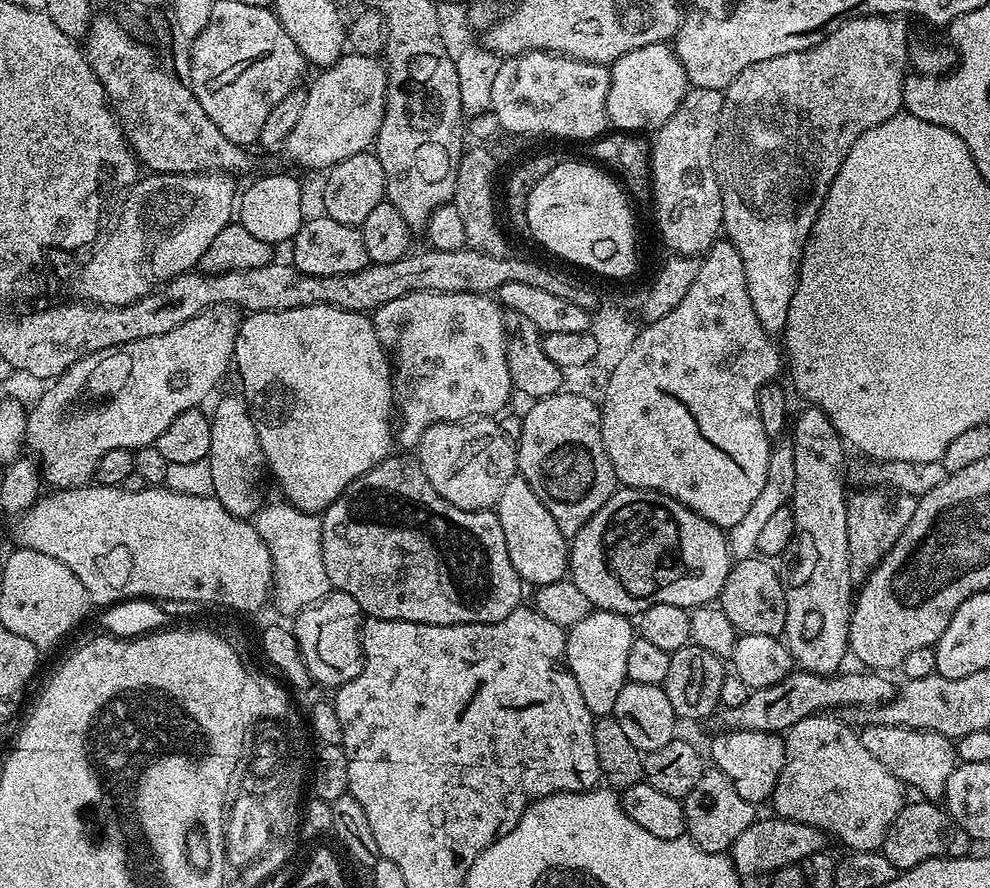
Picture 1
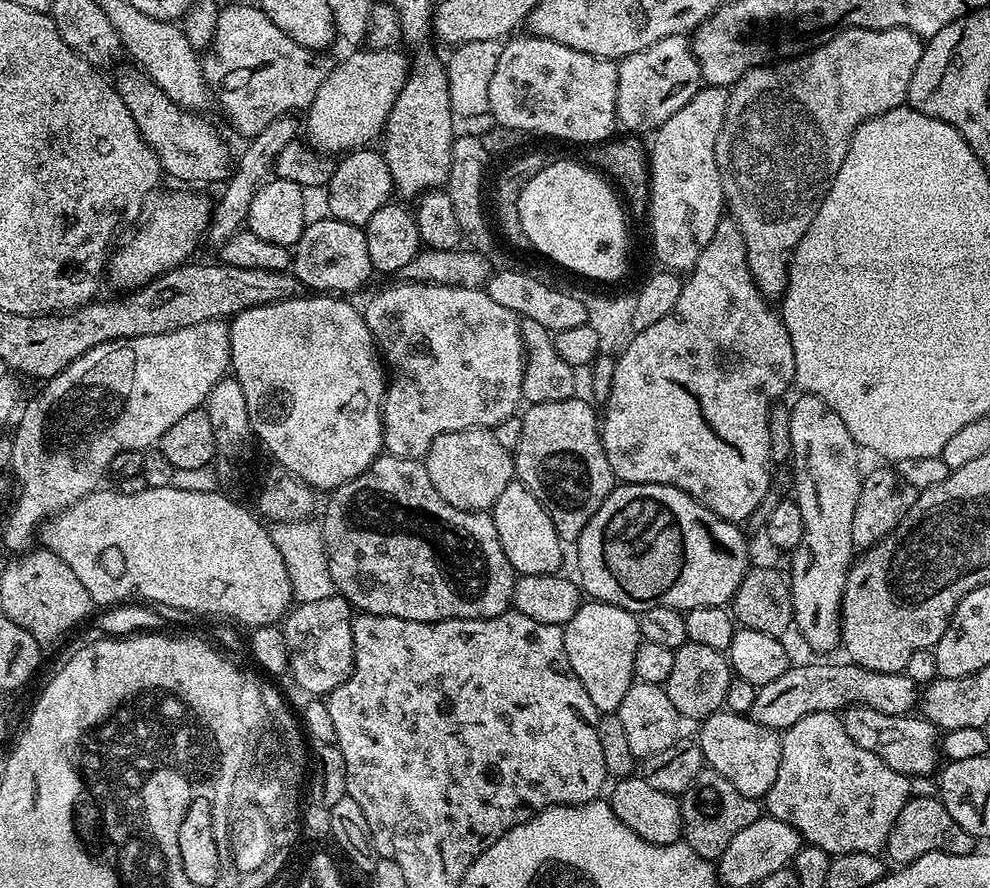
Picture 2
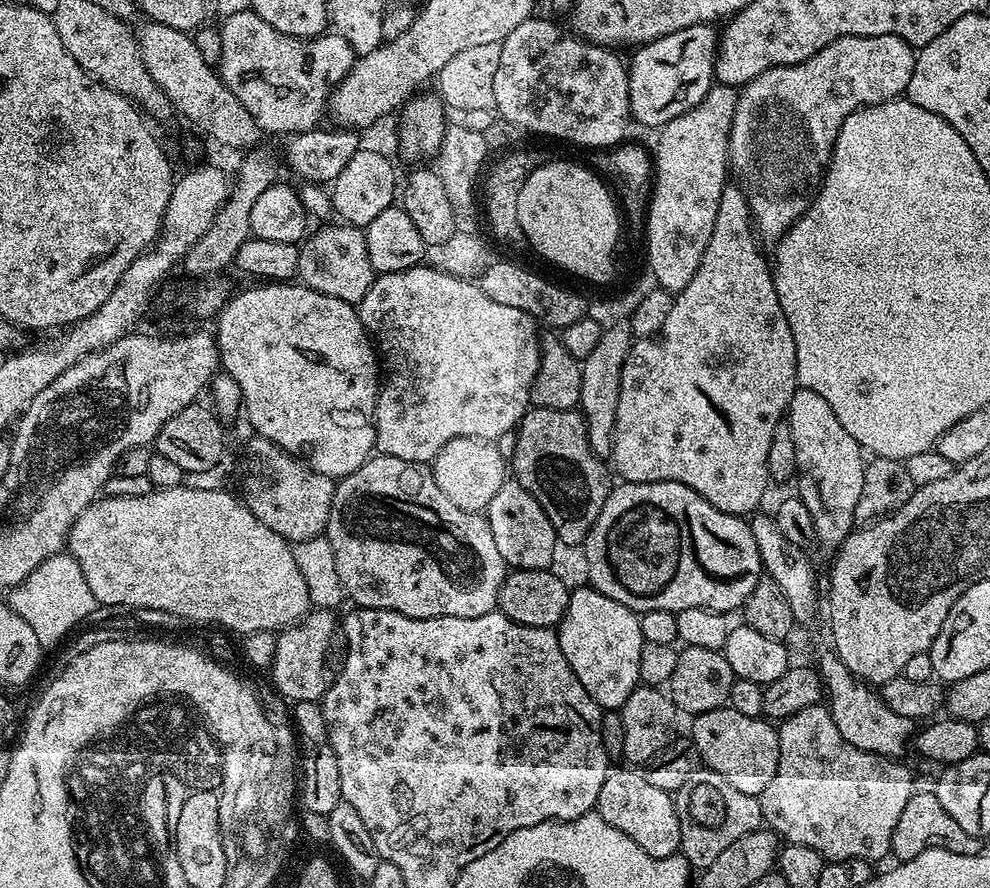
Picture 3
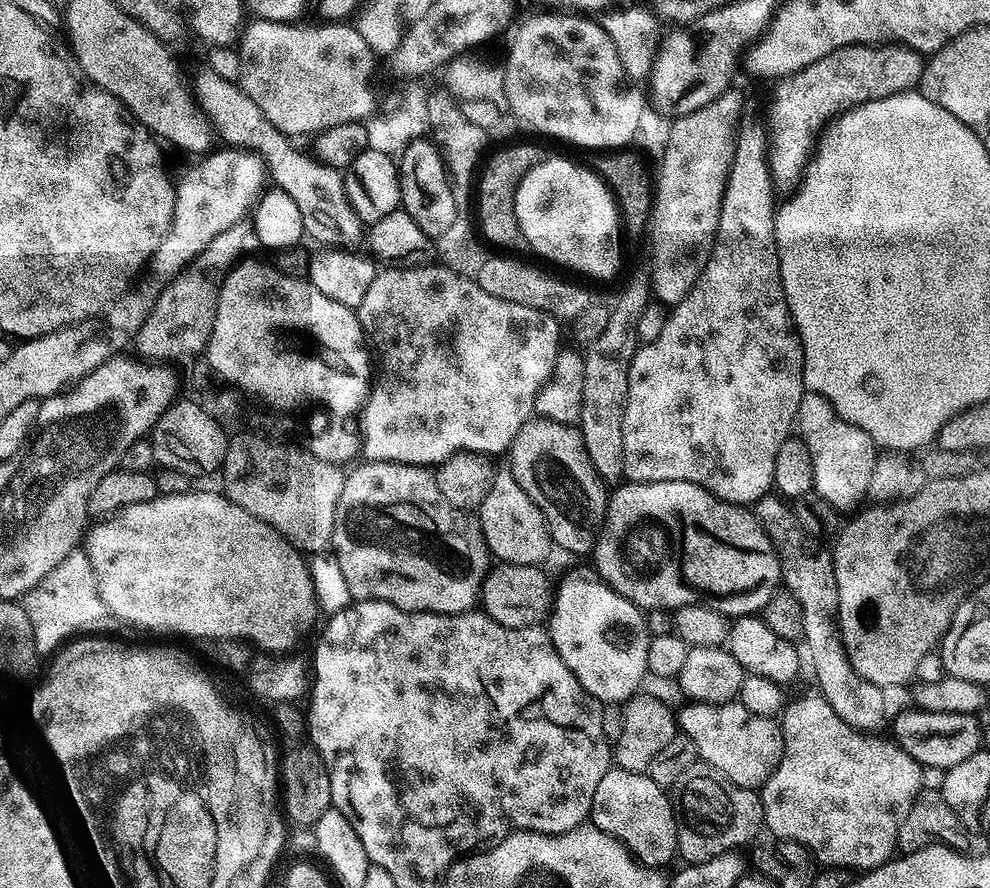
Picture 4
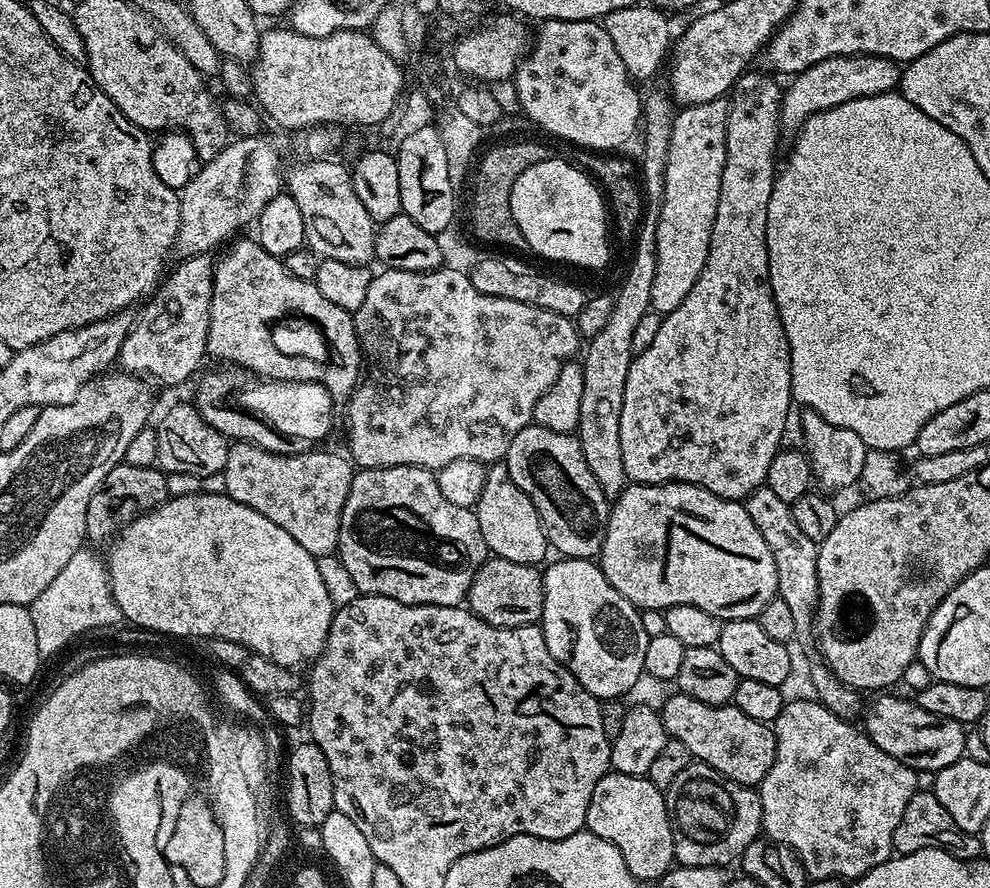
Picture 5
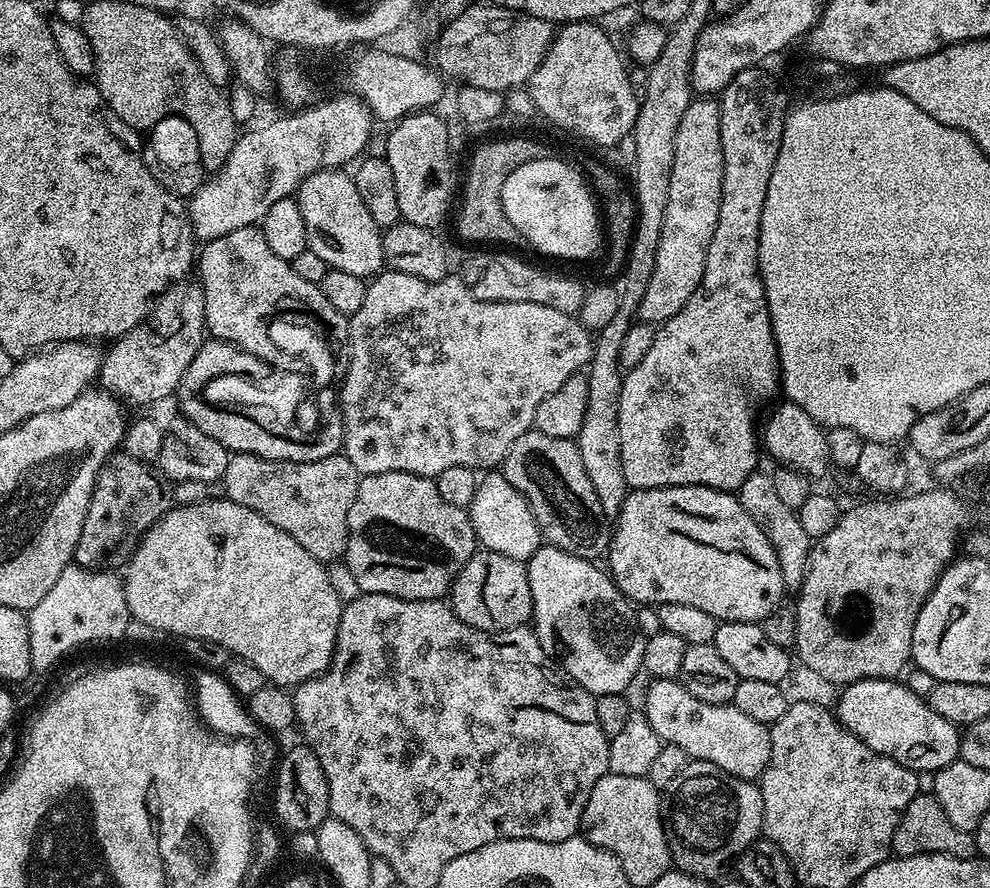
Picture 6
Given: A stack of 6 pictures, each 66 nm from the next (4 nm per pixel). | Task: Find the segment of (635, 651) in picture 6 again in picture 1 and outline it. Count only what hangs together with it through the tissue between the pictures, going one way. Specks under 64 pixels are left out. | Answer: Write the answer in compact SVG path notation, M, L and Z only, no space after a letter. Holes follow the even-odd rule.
M594 610L582 622L567 629L564 641L564 658L568 671L574 674L578 690L582 690L582 699L592 712L593 717L611 716L614 701L618 699L618 690L629 683L626 674L626 657L634 639L634 624L627 615L619 612L601 612Z

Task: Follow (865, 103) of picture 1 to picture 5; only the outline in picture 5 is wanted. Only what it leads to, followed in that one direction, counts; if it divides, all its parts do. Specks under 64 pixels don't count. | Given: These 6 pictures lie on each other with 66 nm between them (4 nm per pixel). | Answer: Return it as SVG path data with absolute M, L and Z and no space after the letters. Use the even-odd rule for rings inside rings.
M835 56L826 58L826 62L818 62L804 72L791 77L792 84L783 89L780 101L780 123L785 129L799 130L812 116L837 108L851 100L863 96L881 96L883 92L891 92L899 85L902 68L897 61L885 56Z

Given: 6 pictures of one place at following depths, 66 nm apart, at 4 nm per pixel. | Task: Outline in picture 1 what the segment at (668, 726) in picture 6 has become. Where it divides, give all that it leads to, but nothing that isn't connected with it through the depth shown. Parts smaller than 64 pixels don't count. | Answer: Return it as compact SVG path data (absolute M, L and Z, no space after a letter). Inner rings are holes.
M724 730L721 736L712 740L712 760L715 771L726 774L730 782L734 782L734 790L738 790L746 802L760 806L762 802L771 801L772 791L782 774L784 761L783 735L762 730Z

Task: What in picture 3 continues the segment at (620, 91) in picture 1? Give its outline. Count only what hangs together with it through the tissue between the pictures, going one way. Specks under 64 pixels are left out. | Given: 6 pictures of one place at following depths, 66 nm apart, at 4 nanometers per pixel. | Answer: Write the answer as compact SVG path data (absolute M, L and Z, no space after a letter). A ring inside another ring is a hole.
M712 24L686 26L674 34L641 44L627 65L631 119L659 130L686 110L698 106L712 89L716 75L718 32Z

